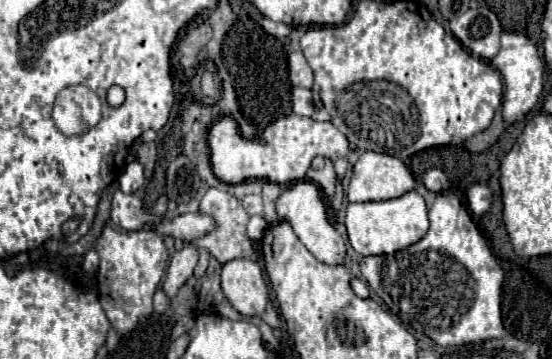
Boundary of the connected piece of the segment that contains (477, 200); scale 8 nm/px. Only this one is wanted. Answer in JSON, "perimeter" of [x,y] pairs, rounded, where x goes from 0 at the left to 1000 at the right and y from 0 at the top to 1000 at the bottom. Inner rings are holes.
{"perimeter":[[[859,513],[848,524],[844,552],[848,552],[851,591],[862,602],[873,602],[891,568],[891,529],[880,513]]]}

